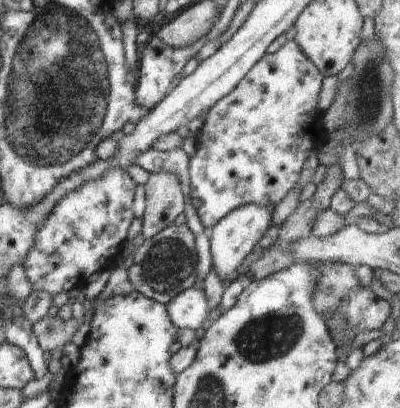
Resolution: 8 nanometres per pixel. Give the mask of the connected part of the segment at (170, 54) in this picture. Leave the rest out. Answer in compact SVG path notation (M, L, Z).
M157 35L150 37L142 50L142 59L140 59L140 77L138 87L135 89L135 102L141 108L150 111L166 94L173 85L173 79L181 73L186 62L200 51L207 40L201 37L188 47L173 48L167 46Z

